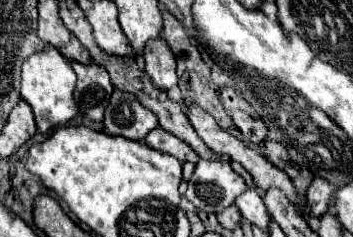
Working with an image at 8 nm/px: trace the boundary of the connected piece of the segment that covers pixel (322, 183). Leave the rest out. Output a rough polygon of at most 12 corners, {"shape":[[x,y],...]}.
{"shape":[[315,178],[307,202],[321,218],[329,210],[333,190],[325,178]]}

